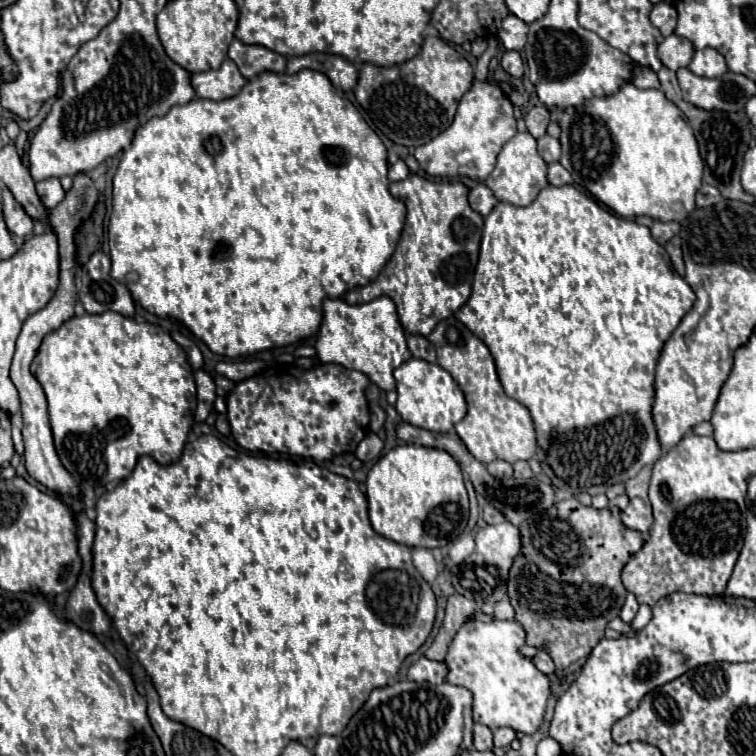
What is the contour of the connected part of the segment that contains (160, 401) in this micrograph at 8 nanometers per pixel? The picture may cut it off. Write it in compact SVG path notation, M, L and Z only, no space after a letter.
M114 311L72 317L44 337L34 361L34 375L50 403L50 427L56 453L80 485L106 487L108 483L122 481L142 455L150 455L162 465L170 465L182 457L196 413L194 371L182 347L158 325L140 323Z

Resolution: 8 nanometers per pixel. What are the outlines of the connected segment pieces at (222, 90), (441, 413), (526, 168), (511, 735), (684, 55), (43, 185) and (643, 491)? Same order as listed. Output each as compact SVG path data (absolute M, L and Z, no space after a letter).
M226 59L220 65L220 69L192 73L190 83L196 91L196 97L220 101L220 99L234 97L242 89L242 85L246 83L246 79L240 75L236 63L232 59Z
M410 359L394 371L396 377L396 411L398 415L420 429L428 429L432 433L448 433L452 431L466 415L466 399L458 383L452 379L448 371L444 371L436 363L428 363L422 359Z
M526 131L526 133L516 133L500 151L498 161L494 171L488 175L484 181L486 187L494 193L494 197L502 203L510 205L530 205L538 193L548 185L546 181L546 163L536 151L536 139Z
M496 729L494 731L494 747L502 749L502 747L510 747L510 743L516 739L516 731L514 729Z
M676 33L668 35L668 37L658 45L658 57L660 57L660 61L662 61L668 69L672 69L672 71L676 71L676 69L680 69L680 67L688 67L692 55L694 55L692 43L690 43L688 39L678 37Z
M44 179L36 183L36 191L46 207L56 207L64 199L64 189L58 179Z
M644 467L634 479L628 479L624 485L626 485L626 495L628 497L640 497L640 499L648 499L648 485L650 485L650 475L652 475L652 469L650 467Z

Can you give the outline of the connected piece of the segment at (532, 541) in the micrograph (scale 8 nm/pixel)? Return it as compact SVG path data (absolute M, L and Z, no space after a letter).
M566 499L554 503L542 515L528 519L520 527L520 535L522 549L510 569L508 597L512 607L516 609L516 621L528 633L526 643L544 649L556 663L556 669L562 671L578 659L588 657L596 643L604 637L606 623L618 617L620 607L626 599L620 571L630 561L630 557L640 551L649 534L628 529L618 517L610 513L610 509L598 511L594 507L582 505L578 499Z

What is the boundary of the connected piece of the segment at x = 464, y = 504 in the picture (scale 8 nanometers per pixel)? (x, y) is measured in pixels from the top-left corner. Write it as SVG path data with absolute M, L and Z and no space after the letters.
M398 445L380 457L366 481L368 513L376 533L408 547L444 547L468 523L468 495L458 463L440 449Z

